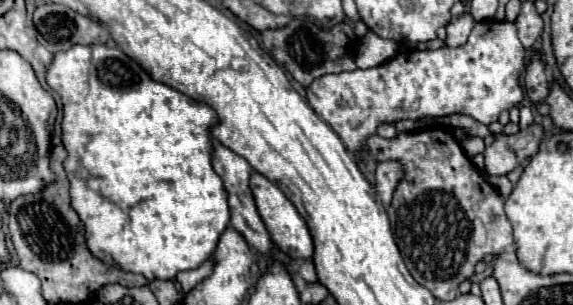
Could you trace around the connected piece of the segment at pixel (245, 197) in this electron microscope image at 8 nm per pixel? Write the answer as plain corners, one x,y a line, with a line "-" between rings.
214,143
214,153
212,153
212,165
214,165
214,171
222,177
224,181
224,187
228,191
228,205
230,205
230,227
236,229
250,247
254,247
256,251
260,251
264,257
270,257
272,255
272,239
270,239
270,233
264,225
264,221
260,219
258,215
258,209
256,209
256,203
254,203
254,195
252,195
252,189
250,189
250,175
252,175
252,167
248,165
246,159
242,159
240,155
232,153
228,147
220,145
220,143

